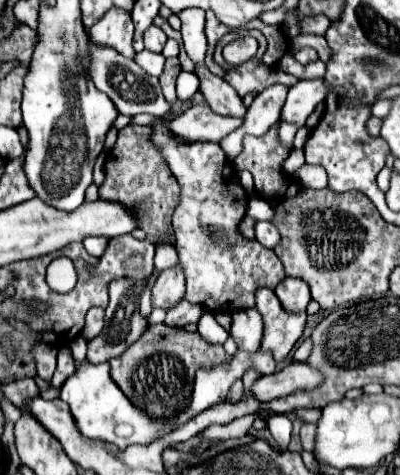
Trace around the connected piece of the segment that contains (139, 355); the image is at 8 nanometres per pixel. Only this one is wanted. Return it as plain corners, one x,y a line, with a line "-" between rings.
167,324
151,326
141,340
125,350
123,356
111,360
111,378
133,402
133,406
153,414
153,418
173,418
177,410
189,404
189,394
193,392
195,372
201,368
217,366
217,362
229,362
229,354
223,346
209,346
197,332
187,332
183,328
173,328

